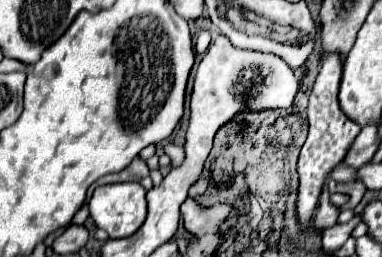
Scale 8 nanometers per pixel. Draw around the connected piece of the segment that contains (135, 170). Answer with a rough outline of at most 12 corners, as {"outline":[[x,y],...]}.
{"outline":[[136,156],[118,174],[108,174],[100,178],[98,184],[112,182],[140,182],[146,178],[148,166]]}

